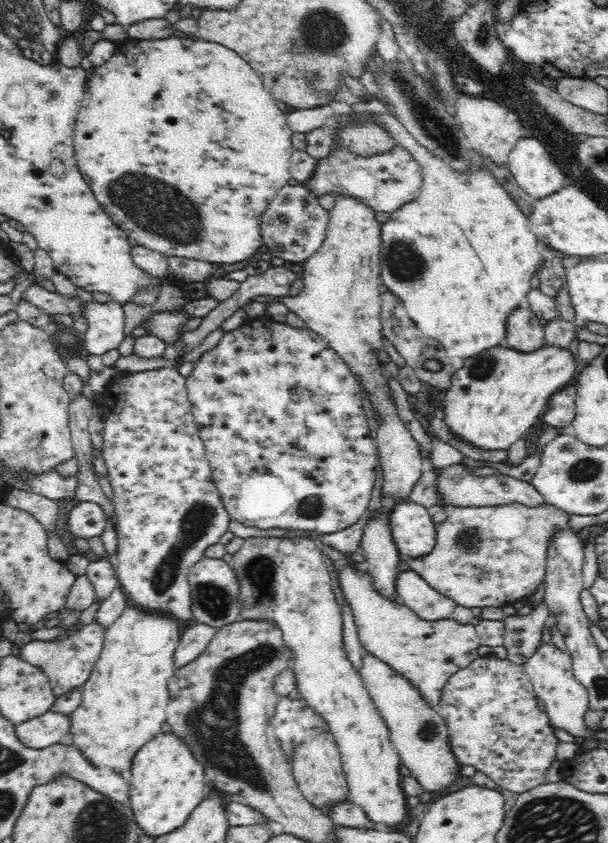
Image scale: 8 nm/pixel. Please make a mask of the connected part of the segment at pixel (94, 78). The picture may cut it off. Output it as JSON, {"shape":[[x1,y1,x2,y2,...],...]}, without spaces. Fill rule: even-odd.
{"shape":[[165,37,164,39,144,39,138,40,138,42,128,42,128,44,120,46,120,54,122,54,122,56,112,56,106,64,94,68,94,72,92,72,92,76,90,76,90,80,88,80,88,90,86,90,86,94,84,94,86,100,84,100,82,108,78,111,78,122,75,122,76,126,74,126,72,132,73,144,76,144,76,154,74,155,77,168,80,169,80,173,84,176,87,185,94,192,96,201,104,208,108,217,128,236,128,239,132,238,136,244,140,244,140,246,148,248,149,250,168,256,204,260,220,266,234,263,239,264,244,260,248,260,248,258,254,257,255,254,258,253,258,250,264,245,261,228,262,216,266,214,270,202,278,196,278,191,282,190,282,188,286,188,286,186,290,186,289,181,294,179,290,173,290,158,292,151,295,150,292,143,295,132,289,127,286,112,278,108,278,100,267,90,263,80,256,74,256,71,238,53,226,48,224,45,216,44,212,41,202,42,202,39,198,40,198,38]]}

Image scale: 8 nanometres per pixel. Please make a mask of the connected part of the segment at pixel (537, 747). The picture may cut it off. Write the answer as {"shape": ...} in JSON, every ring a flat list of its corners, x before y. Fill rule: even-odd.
{"shape":[[488,653,468,668,457,670,444,688,437,709,448,725,455,758,488,774,499,790,524,794,545,784,546,771,557,760,559,740,552,722,540,710,532,681,523,667]]}

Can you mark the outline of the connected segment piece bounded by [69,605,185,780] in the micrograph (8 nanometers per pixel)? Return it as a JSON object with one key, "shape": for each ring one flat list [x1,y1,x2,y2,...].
{"shape":[[135,605,128,606,124,610,122,616,107,626,102,656,100,656,100,660,96,662,96,668,92,670,90,680,86,682,86,686,84,686,84,690,82,690,82,706,72,714,72,728,69,728,70,732,72,732,72,740,74,740,74,744,78,746,79,754,83,755,89,763,95,764,95,766,99,766,100,768,109,768,112,771,119,772,122,776,124,776,124,772,126,772,126,780,128,780,128,769,131,769,131,762,135,757,136,752,138,752,149,740,152,740,156,735,163,732,164,724,168,723,168,696,170,696,170,700,174,698,171,690,170,692,166,690,166,686,170,684,170,688,172,688,172,682,176,678,176,671,179,669,174,658,176,658,176,648,180,648,179,642,181,634,185,629,184,626,185,622,177,620,174,616,167,616,167,614,146,610,141,606]]}

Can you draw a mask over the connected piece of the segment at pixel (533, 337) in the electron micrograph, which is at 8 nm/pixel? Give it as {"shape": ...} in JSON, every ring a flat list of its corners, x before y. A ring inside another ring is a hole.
{"shape":[[520,306,508,316,507,335,503,344,524,352,542,348,545,345,545,336,540,320,531,309]]}

